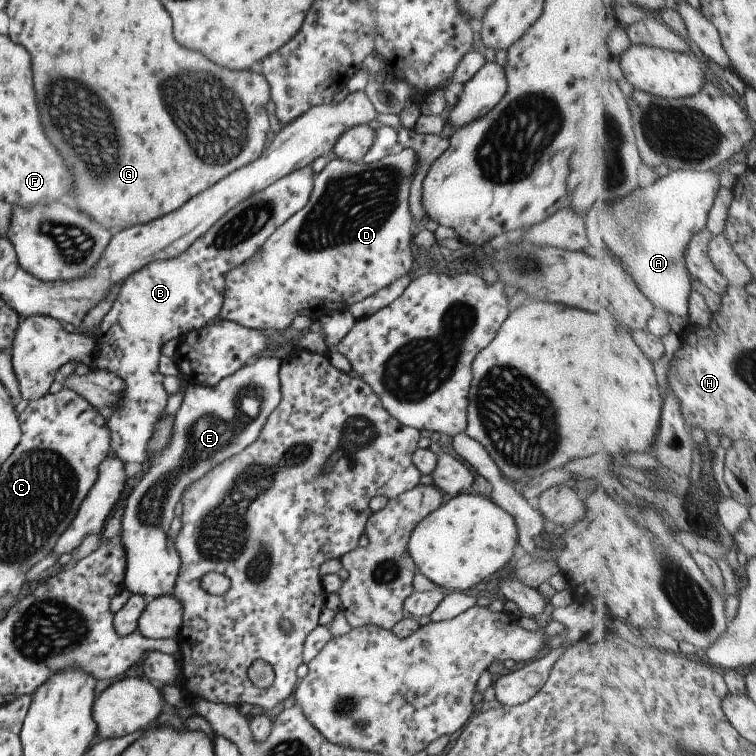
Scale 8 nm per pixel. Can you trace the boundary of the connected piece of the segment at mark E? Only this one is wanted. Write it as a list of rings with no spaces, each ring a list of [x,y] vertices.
[[[268,353],[240,368],[238,372],[224,377],[216,385],[189,384],[187,386],[180,409],[174,415],[170,442],[166,444],[166,448],[160,452],[160,456],[151,464],[140,482],[133,482],[135,489],[126,500],[120,538],[126,550],[124,586],[130,592],[139,595],[148,594],[152,598],[173,594],[182,559],[176,550],[175,539],[170,535],[170,523],[181,507],[182,492],[200,476],[204,476],[208,470],[242,452],[260,436],[266,419],[276,410],[281,399],[280,364],[282,362],[277,355]]]

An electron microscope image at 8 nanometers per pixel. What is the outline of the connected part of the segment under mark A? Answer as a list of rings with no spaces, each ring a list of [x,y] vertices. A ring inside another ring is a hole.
[[[675,170],[625,200],[607,207],[596,204],[585,218],[591,250],[612,254],[657,308],[690,321],[694,287],[686,252],[694,236],[709,228],[710,213],[723,186],[720,176],[719,170]]]

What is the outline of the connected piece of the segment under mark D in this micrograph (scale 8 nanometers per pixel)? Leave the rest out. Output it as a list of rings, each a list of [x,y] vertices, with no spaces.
[[[397,148],[394,152],[386,155],[384,158],[375,163],[359,163],[346,159],[334,157],[330,159],[325,168],[315,175],[314,186],[309,198],[303,209],[300,209],[294,216],[291,216],[281,227],[278,227],[260,248],[260,252],[256,252],[256,256],[252,256],[250,260],[246,260],[242,266],[233,268],[225,276],[224,302],[220,314],[210,320],[205,325],[212,326],[218,320],[228,320],[228,322],[236,322],[240,326],[246,326],[250,330],[262,330],[262,332],[271,332],[273,335],[285,334],[291,331],[291,324],[297,316],[309,316],[316,318],[332,312],[332,310],[344,310],[356,302],[364,300],[372,296],[378,289],[392,284],[392,280],[398,280],[400,276],[410,274],[416,256],[410,249],[410,242],[414,234],[414,223],[408,209],[408,198],[410,196],[410,186],[414,180],[414,164],[418,162],[418,155],[412,148]]]

